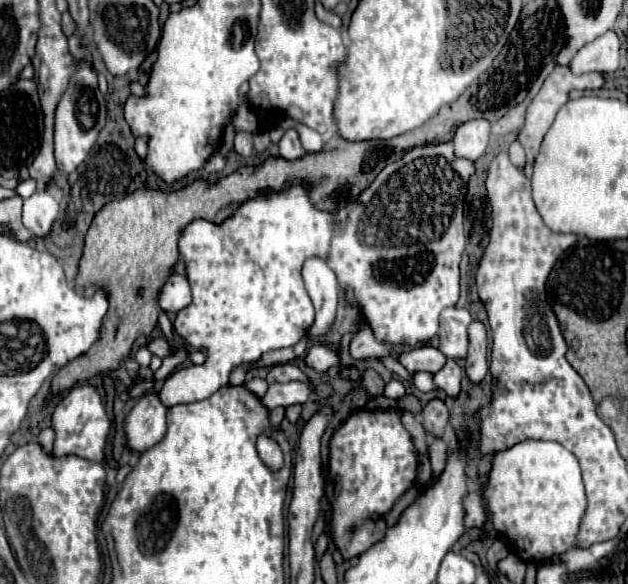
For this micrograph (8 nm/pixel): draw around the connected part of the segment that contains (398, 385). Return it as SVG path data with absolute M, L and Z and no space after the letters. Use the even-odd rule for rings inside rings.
M393 379L393 381L389 381L389 383L385 385L383 395L385 395L385 397L389 397L389 399L399 399L399 397L403 397L403 395L405 395L405 387L403 387L403 383L401 383L401 381Z

